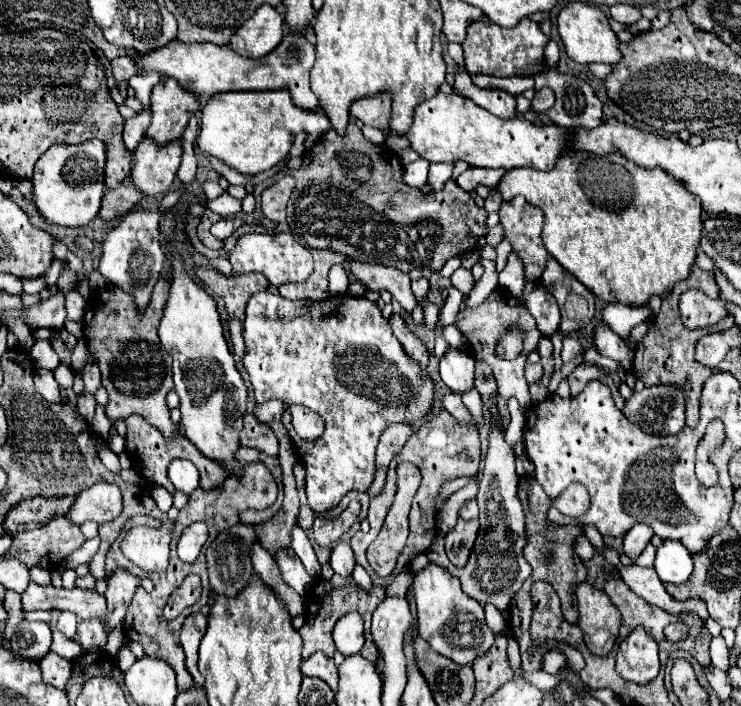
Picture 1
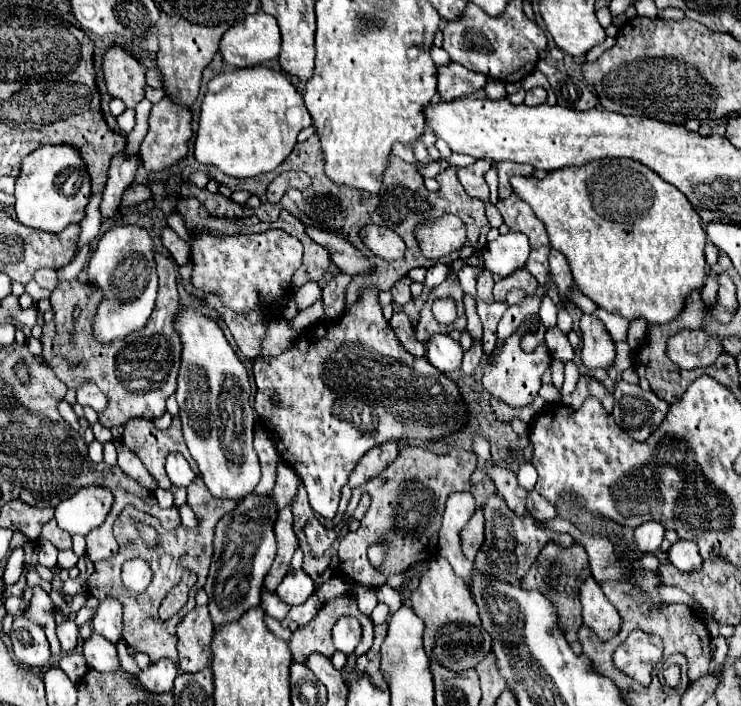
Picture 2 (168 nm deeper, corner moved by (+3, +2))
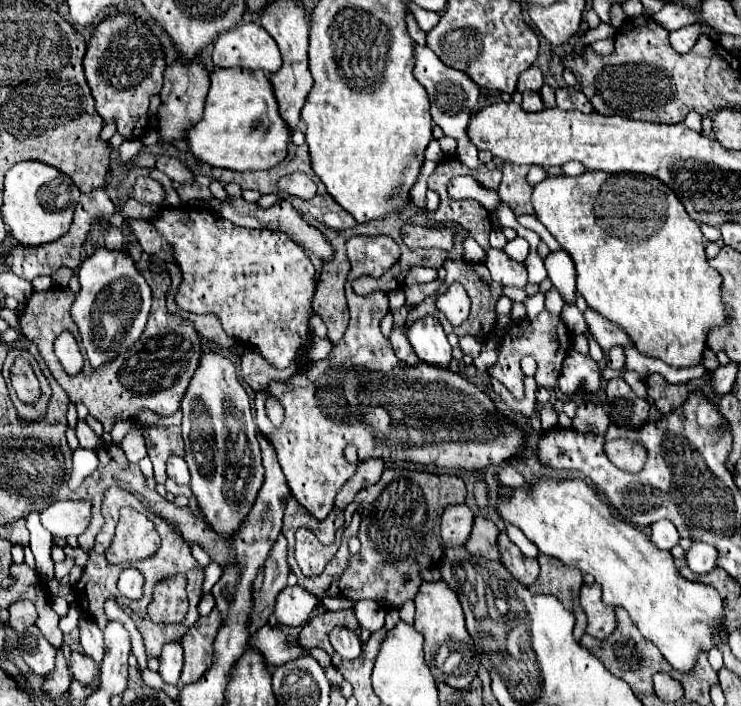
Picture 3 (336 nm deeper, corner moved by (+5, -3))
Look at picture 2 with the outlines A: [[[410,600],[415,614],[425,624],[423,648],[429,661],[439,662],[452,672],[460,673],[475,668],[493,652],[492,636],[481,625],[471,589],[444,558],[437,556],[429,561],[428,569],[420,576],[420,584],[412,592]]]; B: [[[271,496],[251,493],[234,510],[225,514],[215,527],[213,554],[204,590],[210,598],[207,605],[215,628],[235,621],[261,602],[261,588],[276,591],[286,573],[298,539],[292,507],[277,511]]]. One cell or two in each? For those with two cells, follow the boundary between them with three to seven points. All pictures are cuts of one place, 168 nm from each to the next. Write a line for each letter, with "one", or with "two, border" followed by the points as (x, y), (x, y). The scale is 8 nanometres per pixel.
A: one
B: two, border (277, 511), (273, 525), (276, 549), (271, 566), (264, 576), (262, 582), (264, 585)

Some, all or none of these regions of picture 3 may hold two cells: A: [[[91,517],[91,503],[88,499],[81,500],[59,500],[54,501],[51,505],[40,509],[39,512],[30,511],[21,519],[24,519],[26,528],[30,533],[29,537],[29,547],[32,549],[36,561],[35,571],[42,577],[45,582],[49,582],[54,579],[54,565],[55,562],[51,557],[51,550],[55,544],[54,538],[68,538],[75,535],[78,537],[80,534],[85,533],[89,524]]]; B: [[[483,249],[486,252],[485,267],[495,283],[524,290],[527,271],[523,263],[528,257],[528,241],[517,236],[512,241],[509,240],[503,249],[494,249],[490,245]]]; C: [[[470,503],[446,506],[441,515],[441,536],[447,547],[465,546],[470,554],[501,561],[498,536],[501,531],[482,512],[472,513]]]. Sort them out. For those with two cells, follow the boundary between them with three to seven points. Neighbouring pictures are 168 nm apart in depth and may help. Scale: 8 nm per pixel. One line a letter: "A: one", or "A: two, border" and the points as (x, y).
A: two, border (39, 512), (38, 516), (41, 524), (53, 538)
B: two, border (503, 249), (503, 252), (509, 258), (522, 263)
C: two, border (476, 513), (471, 529), (465, 545)

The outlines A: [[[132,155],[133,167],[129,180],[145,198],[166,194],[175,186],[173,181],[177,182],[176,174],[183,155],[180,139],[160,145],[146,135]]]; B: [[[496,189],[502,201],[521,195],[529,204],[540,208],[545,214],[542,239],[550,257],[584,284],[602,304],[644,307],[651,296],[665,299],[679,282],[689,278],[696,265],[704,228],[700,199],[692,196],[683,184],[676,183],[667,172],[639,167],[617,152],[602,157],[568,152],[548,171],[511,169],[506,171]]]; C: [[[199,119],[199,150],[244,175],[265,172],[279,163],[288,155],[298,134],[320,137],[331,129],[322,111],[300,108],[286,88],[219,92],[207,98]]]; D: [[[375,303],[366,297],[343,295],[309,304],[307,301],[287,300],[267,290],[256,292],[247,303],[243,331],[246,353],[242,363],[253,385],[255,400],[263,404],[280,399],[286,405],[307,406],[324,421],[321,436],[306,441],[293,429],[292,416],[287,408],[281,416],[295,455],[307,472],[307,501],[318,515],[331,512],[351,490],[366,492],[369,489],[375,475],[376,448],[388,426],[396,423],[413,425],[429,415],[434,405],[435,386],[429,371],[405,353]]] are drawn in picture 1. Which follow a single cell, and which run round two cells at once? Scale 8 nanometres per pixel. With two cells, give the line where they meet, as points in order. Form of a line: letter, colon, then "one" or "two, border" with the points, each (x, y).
A: one
B: one
C: one
D: one

